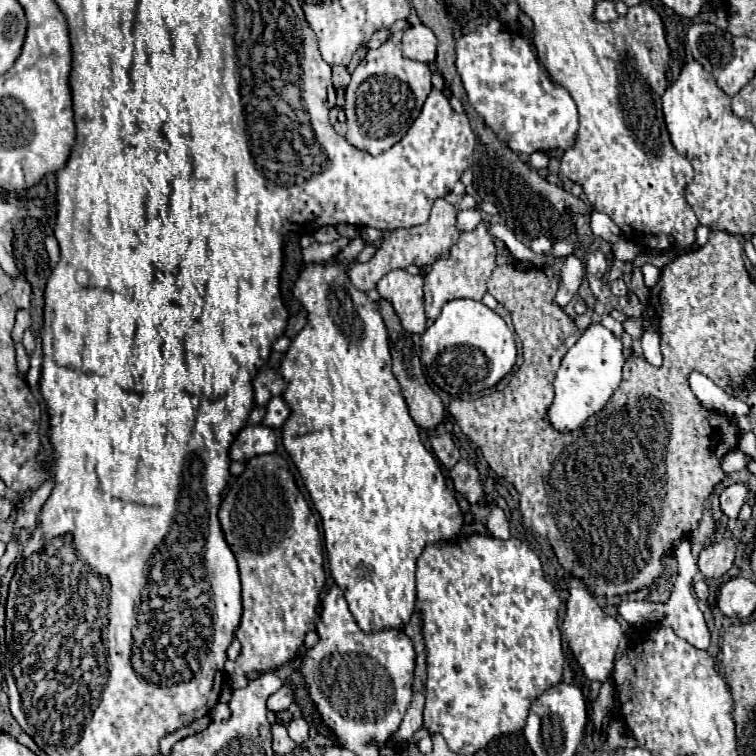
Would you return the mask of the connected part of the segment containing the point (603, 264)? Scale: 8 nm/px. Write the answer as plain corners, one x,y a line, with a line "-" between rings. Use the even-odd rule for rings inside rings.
601,251
591,253
591,255
589,255
589,259
587,259
587,263
585,263
585,269
587,269
587,273
589,273
589,275
593,275
593,277
601,279
601,277
609,271
605,255
603,255

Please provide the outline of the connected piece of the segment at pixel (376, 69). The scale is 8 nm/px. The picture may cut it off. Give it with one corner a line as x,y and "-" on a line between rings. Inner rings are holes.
391,39
381,47
367,51
367,57
351,75
345,97
347,135
345,139
359,151
379,155
393,147
409,131
413,121
419,117
421,107
431,93
431,71
425,63
405,59
401,47

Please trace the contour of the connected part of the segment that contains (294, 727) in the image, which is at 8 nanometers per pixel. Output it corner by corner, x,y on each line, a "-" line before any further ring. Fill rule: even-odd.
303,717
293,719
287,729
289,729
289,737
291,737
293,741
297,741
297,745
301,745
303,741
309,739
309,723
307,723
307,719
303,719

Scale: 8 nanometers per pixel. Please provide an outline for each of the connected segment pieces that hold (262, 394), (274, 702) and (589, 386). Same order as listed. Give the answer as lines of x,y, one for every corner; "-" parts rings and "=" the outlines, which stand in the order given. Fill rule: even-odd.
277,367
261,371
253,379
253,389
255,389
255,401
257,401
257,405
265,407
271,397
283,395
285,387
287,387
287,383
283,381
283,377
279,377
279,369
=
283,685
277,693
273,693
271,697
269,697
269,701
267,701
267,709
269,711
285,711
285,709
289,709
291,705
293,705
293,701
295,701
295,695
293,695
293,689
289,687
289,685
=
591,323
583,331
579,341
567,351
557,371
557,377
553,383
555,401
547,413
547,419
551,421
551,425
567,433
581,427
589,415
599,413
621,383
623,363
625,363
625,357
623,357
621,339
615,337
609,329
605,329
601,323

